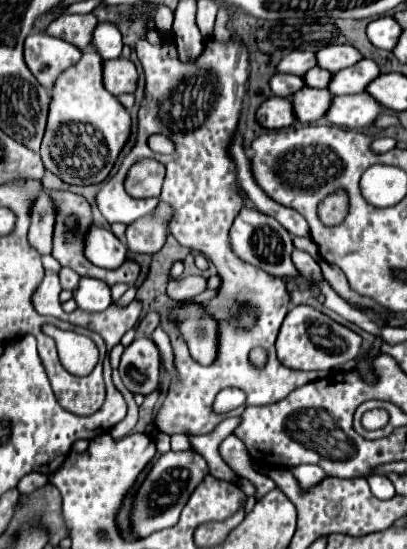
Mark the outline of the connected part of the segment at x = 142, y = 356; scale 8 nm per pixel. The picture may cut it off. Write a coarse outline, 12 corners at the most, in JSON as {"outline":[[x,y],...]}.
{"outline":[[137,335],[119,365],[131,393],[159,387],[159,349]]}

